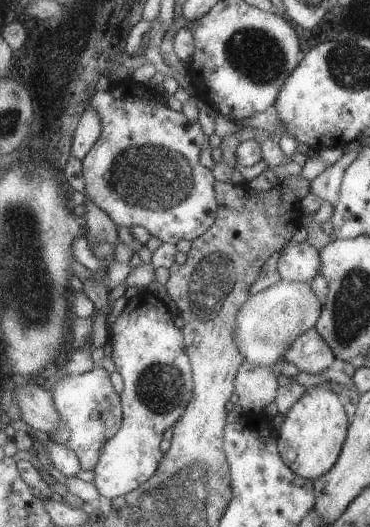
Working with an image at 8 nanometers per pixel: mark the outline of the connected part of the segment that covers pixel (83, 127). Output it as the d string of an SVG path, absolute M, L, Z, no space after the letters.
M86 104L84 111L78 117L69 155L81 160L100 137L100 132L101 123L98 113L92 109L92 105Z

